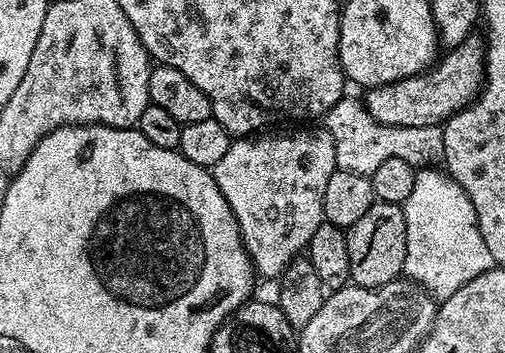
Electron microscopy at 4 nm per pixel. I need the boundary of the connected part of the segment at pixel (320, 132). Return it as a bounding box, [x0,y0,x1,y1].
[213,126,337,277]

